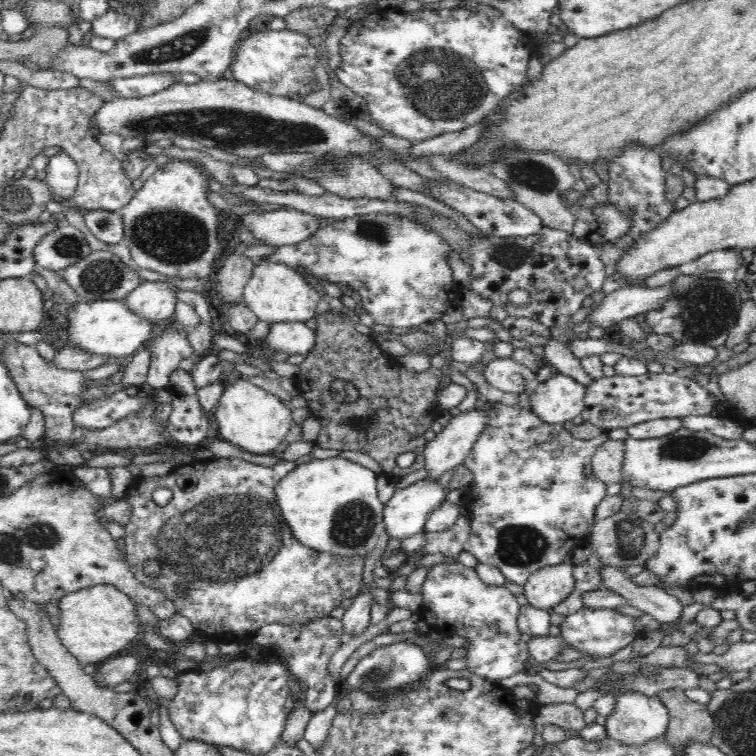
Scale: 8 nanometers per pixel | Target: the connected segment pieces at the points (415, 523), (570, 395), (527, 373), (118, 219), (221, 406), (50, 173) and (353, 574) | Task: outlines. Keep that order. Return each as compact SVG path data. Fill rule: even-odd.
M422 479L412 486L394 491L388 502L383 504L383 521L389 538L402 540L423 532L428 515L446 500L446 495L446 491L437 480Z
M556 373L538 383L529 396L530 410L548 424L564 424L584 410L586 387L575 378Z
M496 358L485 366L485 379L502 392L524 392L535 381L535 372L510 358Z
M121 210L85 212L85 223L94 237L108 245L123 241L125 229Z
M234 375L226 386L215 412L218 434L226 442L254 455L266 455L285 440L293 422L290 407L276 395L254 385L248 378Z
M57 149L49 157L50 164L46 170L45 183L57 199L69 199L74 197L78 186L79 167L77 163L66 153Z
M197 456L190 463L176 466L168 474L162 476L147 476L134 478L130 488L125 492L124 499L127 499L131 506L132 515L126 524L126 536L124 540L125 560L135 577L150 589L163 592L175 604L176 613L190 619L193 629L202 638L207 638L212 643L219 645L221 643L236 642L242 643L245 639L252 637L254 632L262 625L268 623L274 624L306 624L318 618L330 615L332 610L336 610L346 598L355 598L358 596L362 584L362 572L364 568L364 557L362 556L336 556L328 552L320 552L308 546L300 544L291 528L286 524L282 516L281 508L276 500L275 486L284 478L292 469L296 468L296 461L281 460L273 466L258 465L238 458L211 458L202 459ZM188 472L198 478L198 483L194 488L182 489L176 485L178 476ZM166 487L172 490L173 498L165 506L159 506L152 499L152 492L157 488Z

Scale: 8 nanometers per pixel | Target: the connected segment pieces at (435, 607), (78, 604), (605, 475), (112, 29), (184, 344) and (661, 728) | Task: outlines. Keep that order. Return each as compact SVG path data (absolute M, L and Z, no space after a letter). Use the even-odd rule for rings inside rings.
M440 562L428 570L421 593L423 601L418 611L426 624L444 637L458 636L458 638L465 638L468 641L468 645L465 646L468 651L465 659L466 669L469 672L484 680L496 682L526 670L529 656L528 646L520 639L522 632L517 621L521 606L516 601L516 596L504 585L492 586L482 582L475 569L466 567L462 563Z
M110 584L91 586L65 594L57 602L60 621L54 626L60 643L80 664L85 665L94 665L105 658L115 657L118 653L123 654L142 631L136 615L136 605L138 604L132 602L131 597Z
M606 440L602 446L598 446L596 454L592 457L593 474L600 481L607 484L614 482L622 483L622 467L625 454L624 441Z
M110 9L106 14L91 22L92 34L102 38L113 38L118 41L129 34L138 32L139 22L132 20L132 18L132 15L121 14Z
M176 316L167 320L160 334L147 340L144 348L151 354L147 383L155 390L168 390L169 374L178 368L184 358L192 358L192 345L188 332L178 324Z
M628 692L618 696L616 703L616 709L607 717L605 724L607 736L612 740L624 746L640 746L667 732L669 711L658 696L648 697L638 692Z

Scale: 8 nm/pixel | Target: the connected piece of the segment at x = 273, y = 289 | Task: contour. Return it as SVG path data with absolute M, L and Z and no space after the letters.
M258 262L253 268L243 290L243 304L256 317L264 322L306 322L314 319L319 307L322 294L294 271L294 267L286 266L283 262Z

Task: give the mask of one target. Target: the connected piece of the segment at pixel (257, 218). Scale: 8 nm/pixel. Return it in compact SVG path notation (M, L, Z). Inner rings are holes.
M282 208L272 212L250 212L240 219L256 241L268 246L292 246L312 237L322 218L300 210Z

